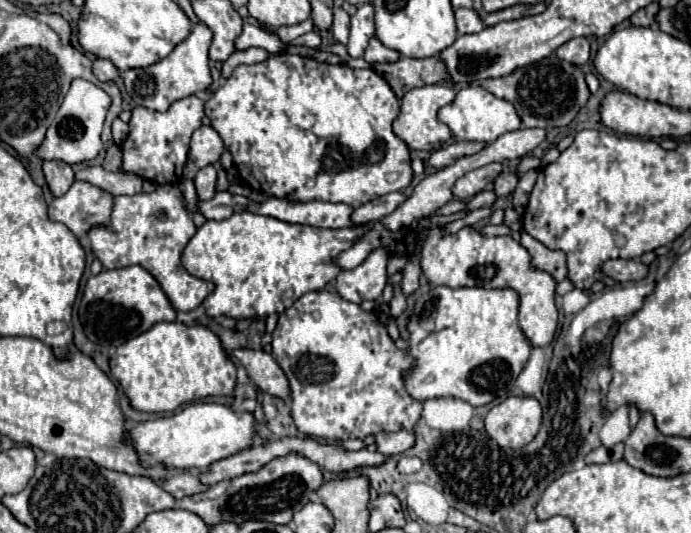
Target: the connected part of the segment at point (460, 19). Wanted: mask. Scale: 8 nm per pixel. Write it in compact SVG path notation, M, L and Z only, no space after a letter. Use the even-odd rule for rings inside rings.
M456 9L456 27L458 27L458 35L464 33L480 33L484 29L484 23L480 19L478 13L474 13L472 9Z

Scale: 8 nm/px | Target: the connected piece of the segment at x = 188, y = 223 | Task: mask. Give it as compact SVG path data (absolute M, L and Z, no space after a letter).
M160 185L152 193L114 197L110 225L92 227L88 231L88 237L92 241L92 253L100 259L100 263L106 269L142 265L160 283L174 309L192 311L214 289L210 281L190 275L180 263L180 253L194 233L196 233L196 225L184 207L178 185Z

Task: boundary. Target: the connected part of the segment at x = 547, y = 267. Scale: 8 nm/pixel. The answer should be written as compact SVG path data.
M526 231L520 233L522 239L520 243L528 249L530 257L532 257L532 269L542 269L546 273L550 273L556 281L566 279L566 255L560 249L548 249L544 247L540 241L536 241L534 237L530 237Z

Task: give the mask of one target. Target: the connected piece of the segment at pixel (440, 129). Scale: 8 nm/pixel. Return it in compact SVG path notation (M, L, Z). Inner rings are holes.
M434 83L434 85L426 85L420 89L410 89L402 99L400 99L400 113L394 119L394 133L410 147L410 149L428 149L434 151L438 147L442 147L450 137L450 129L438 121L438 109L452 103L454 101L454 89L448 83Z

